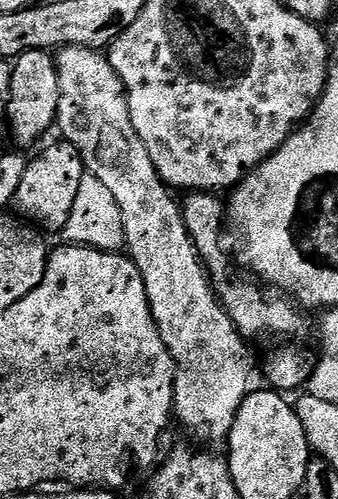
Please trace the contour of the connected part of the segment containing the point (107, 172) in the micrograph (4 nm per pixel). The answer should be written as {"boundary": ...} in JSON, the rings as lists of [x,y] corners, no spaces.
{"boundary":[[[70,46],[55,53],[54,63],[60,91],[55,127],[58,132],[60,128],[59,135],[78,150],[84,160],[85,173],[95,183],[106,186],[106,190],[114,194],[114,202],[118,202],[118,214],[122,218],[124,231],[124,248],[138,266],[138,274],[142,274],[146,298],[150,302],[158,334],[170,358],[176,363],[175,419],[180,419],[198,439],[205,440],[208,443],[205,445],[223,445],[234,426],[234,418],[242,402],[250,392],[261,387],[262,372],[258,367],[258,360],[256,364],[248,349],[249,341],[240,335],[240,331],[220,305],[220,298],[216,295],[208,269],[204,267],[196,243],[188,233],[181,205],[172,197],[175,195],[154,170],[154,162],[150,162],[150,154],[146,146],[142,146],[142,138],[138,138],[130,122],[128,98],[124,95],[122,82],[107,55],[95,48]]]}

